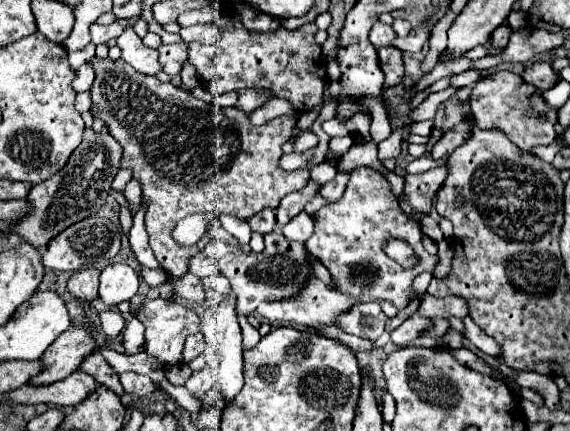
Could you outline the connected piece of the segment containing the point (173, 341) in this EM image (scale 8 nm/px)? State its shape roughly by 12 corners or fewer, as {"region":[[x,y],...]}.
{"region":[[145,301],[145,351],[179,365],[187,335],[201,329],[189,307]]}

